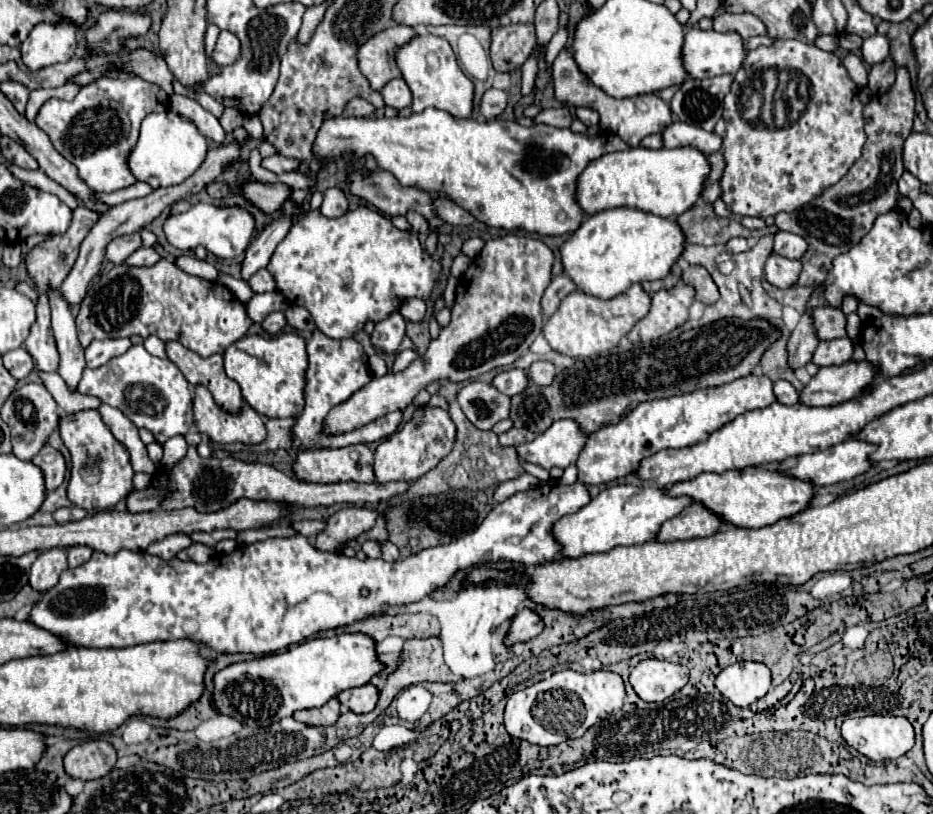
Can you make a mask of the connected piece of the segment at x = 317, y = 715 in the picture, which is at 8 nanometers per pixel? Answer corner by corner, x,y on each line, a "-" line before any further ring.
330,698
324,706
320,708
310,708
310,710
298,710
294,718
298,722
304,722
308,726
328,726
334,724
340,716
340,702
338,698

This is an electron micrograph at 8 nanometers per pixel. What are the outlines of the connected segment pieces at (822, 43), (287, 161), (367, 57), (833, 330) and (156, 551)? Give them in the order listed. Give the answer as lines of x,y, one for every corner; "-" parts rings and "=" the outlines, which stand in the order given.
818,36
814,42
820,50
828,50
834,52
838,48
838,36
=
274,154
270,158
264,158
262,160
262,166
270,172
276,172
276,174
282,174
282,172
292,172
294,166
298,166
298,162
294,162
292,158
282,158
280,154
=
396,24
374,38
370,38
360,50
358,50
358,62
364,76
370,80
370,86
374,90
382,90
390,80
400,78
400,68
396,66
396,52
398,48
406,46
412,38
416,38
418,32
412,26
=
824,304
814,310
814,328
820,340
846,336
846,316
840,308
=
170,534
164,540
160,540
158,544
154,542
148,548
148,552
154,554
154,556
160,556
162,560
170,560
170,558
174,558
180,550
184,550
190,544
192,544
192,540
190,540
188,534

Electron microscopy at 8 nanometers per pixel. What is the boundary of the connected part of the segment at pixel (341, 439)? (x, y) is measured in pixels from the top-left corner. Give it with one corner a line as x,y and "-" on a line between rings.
316,330
312,334
312,338
306,344
308,348
308,384
304,388
306,392
306,406
304,412
298,416
296,426
292,428
292,436
298,438
302,442
302,448
342,448
342,446
350,446
350,444
368,444
368,442
378,442
382,438
388,438
390,434
394,434
394,430
398,430
398,426
402,424
402,412
394,412
394,414
386,414
374,422
370,422
364,428
358,428
354,432
348,434
340,434
340,436
328,436
322,434
322,422
326,418
326,414
330,412
330,408
334,408
336,404
348,400
356,390
360,390
366,382
370,382
370,372
366,370
366,356
362,346
352,340
332,340
326,338
326,334
322,334
320,330

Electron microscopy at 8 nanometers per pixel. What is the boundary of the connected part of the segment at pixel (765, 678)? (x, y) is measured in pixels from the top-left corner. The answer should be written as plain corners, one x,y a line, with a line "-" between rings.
736,662
716,676
716,688
736,706
746,708
770,688
770,670
760,662

